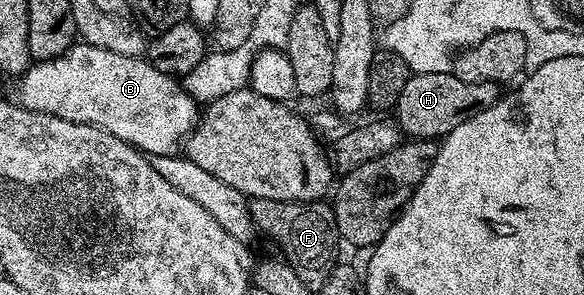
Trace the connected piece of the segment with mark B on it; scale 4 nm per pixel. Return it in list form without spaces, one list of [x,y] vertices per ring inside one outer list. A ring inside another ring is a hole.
[[[85,43],[71,45],[67,53],[51,61],[31,64],[21,74],[19,81],[22,82],[18,85],[17,100],[24,108],[56,115],[72,123],[95,125],[147,155],[168,157],[177,154],[200,120],[199,102],[190,97],[175,78],[156,71],[156,67],[152,67],[149,60],[116,55],[112,51],[104,51]]]

